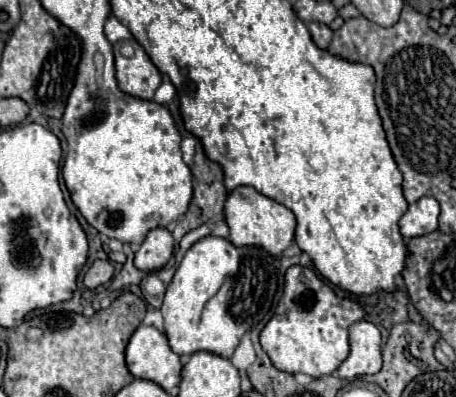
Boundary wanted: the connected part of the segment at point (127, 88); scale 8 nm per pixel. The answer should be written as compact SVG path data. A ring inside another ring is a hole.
M127 39L113 43L113 55L119 89L137 99L153 99L161 85L161 71L153 65L145 49L135 39Z

